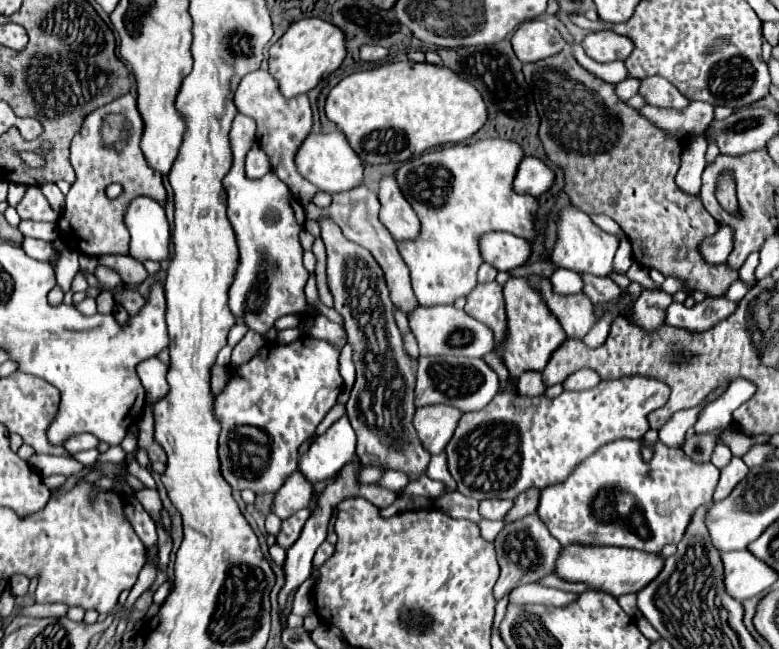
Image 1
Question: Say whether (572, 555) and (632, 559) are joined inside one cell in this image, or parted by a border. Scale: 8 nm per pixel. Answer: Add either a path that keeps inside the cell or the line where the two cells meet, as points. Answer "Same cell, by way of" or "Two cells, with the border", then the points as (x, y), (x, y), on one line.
Same cell, by way of (602, 564)

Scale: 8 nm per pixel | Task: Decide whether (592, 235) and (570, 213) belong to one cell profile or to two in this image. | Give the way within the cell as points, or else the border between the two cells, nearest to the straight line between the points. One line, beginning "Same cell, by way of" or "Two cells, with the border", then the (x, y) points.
Same cell, by way of (583, 225)

